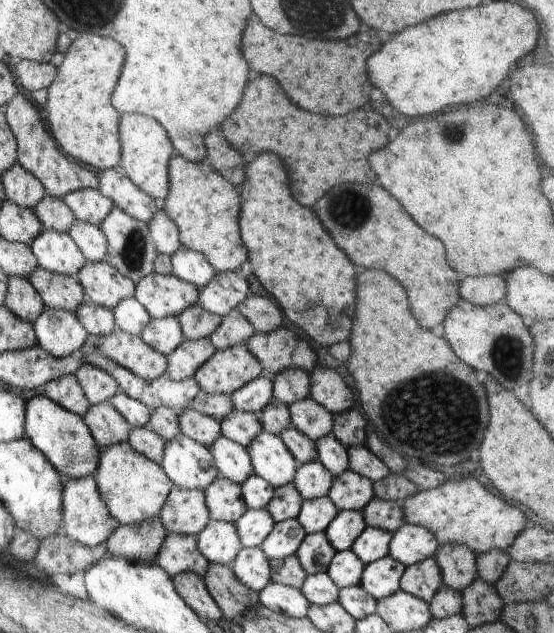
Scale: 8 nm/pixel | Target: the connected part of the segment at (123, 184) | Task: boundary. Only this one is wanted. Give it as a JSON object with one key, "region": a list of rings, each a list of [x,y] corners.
{"region":[[[119,168],[101,170],[98,180],[98,190],[136,220],[147,224],[159,210],[160,203],[141,191]]]}

